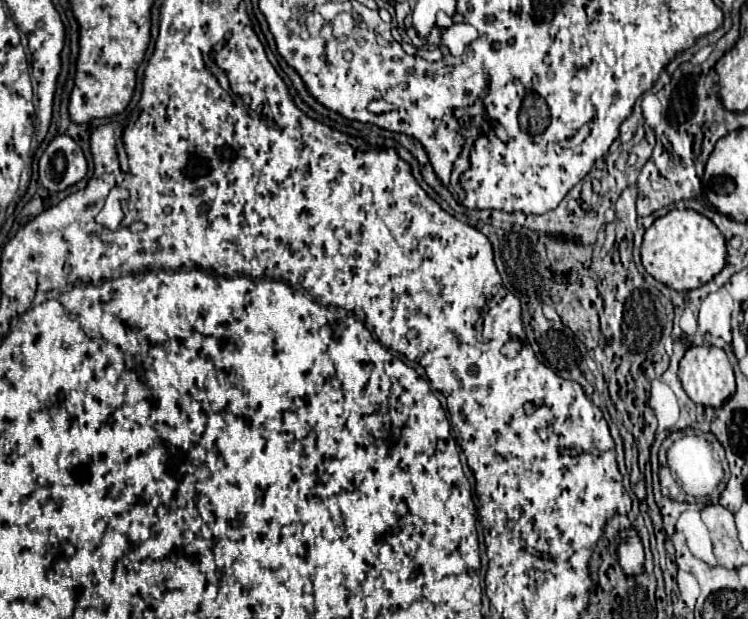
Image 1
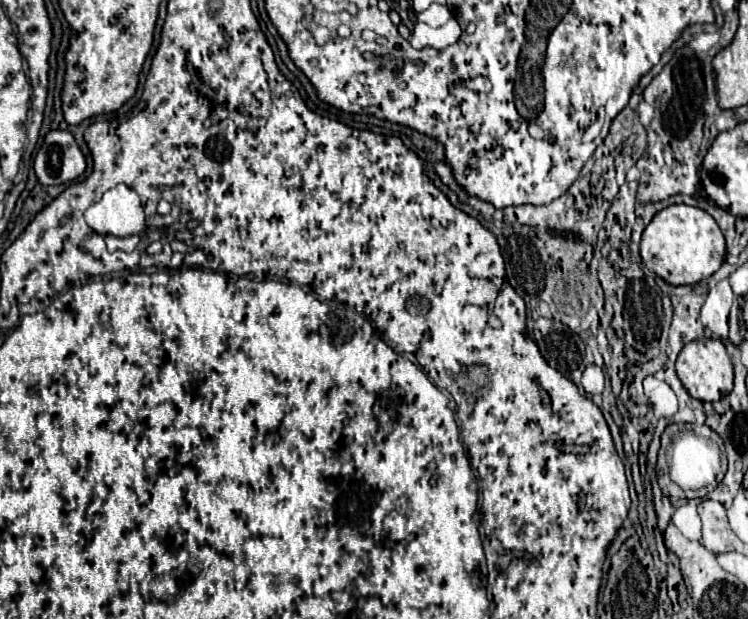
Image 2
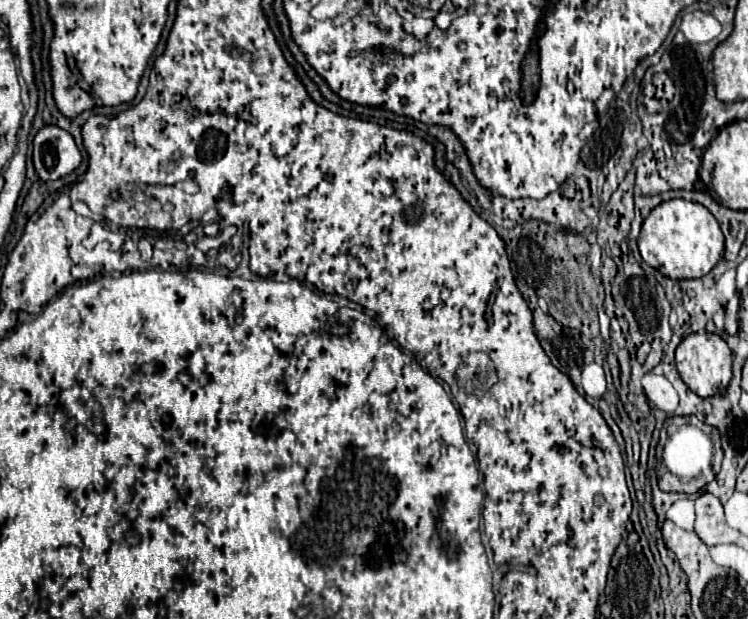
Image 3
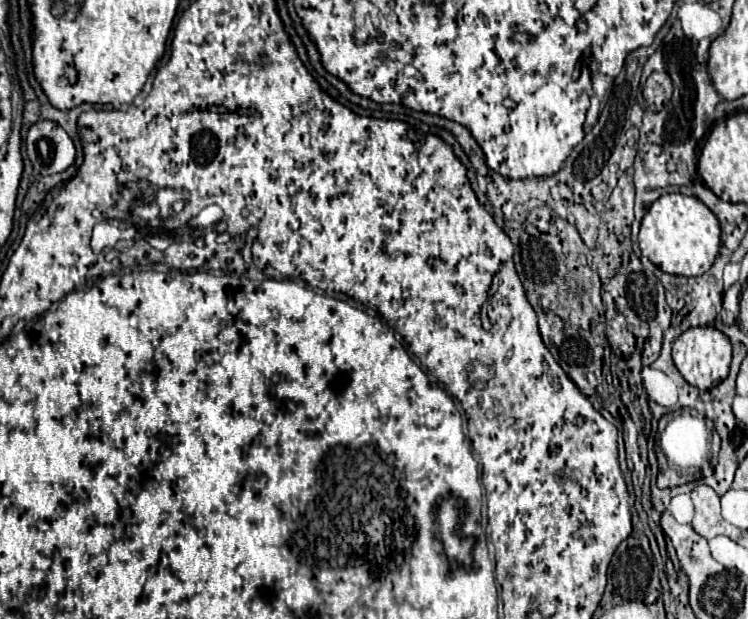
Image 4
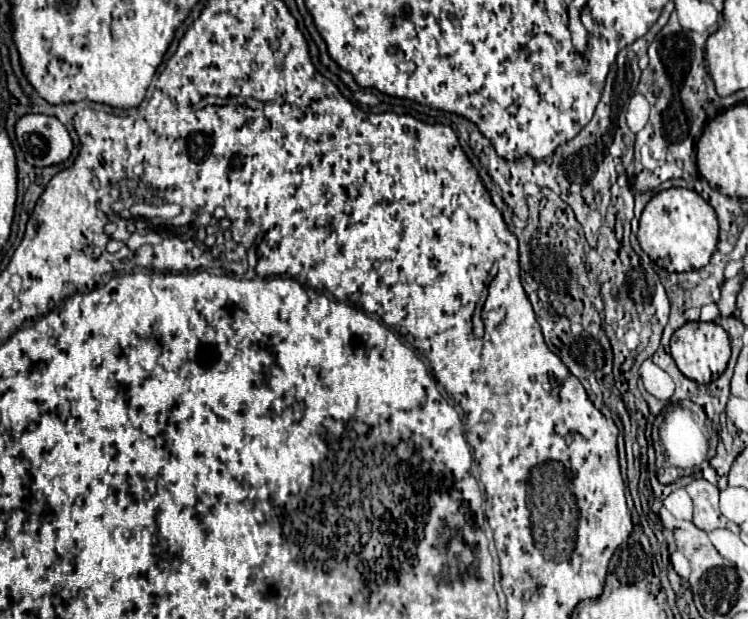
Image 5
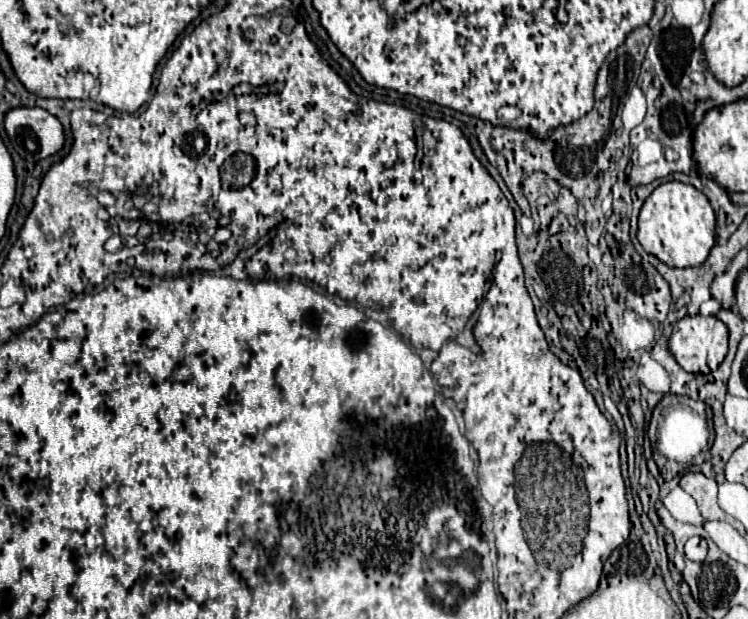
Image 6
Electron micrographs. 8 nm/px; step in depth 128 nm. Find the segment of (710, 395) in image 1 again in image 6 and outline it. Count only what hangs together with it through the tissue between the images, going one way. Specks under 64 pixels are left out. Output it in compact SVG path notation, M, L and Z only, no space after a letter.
M684 316L682 320L678 320L674 324L674 332L668 340L670 352L674 354L676 362L686 370L686 372L694 372L694 374L708 374L714 372L720 362L724 360L726 352L728 352L728 328L722 320L718 320L716 316Z

